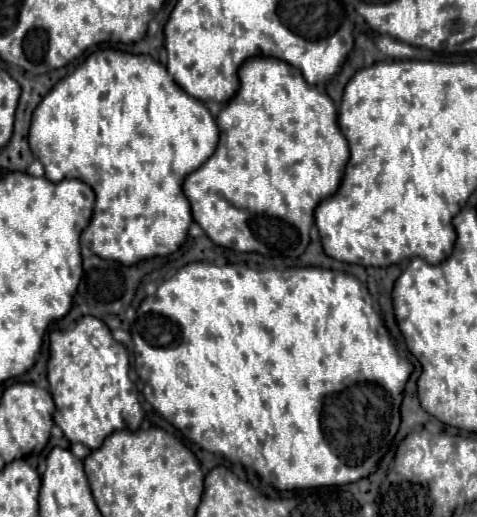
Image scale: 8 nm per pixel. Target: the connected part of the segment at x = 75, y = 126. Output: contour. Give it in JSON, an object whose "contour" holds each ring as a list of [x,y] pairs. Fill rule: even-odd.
{"contour":[[[98,50],[98,52],[90,54],[86,58],[86,62],[80,64],[74,70],[74,74],[66,76],[64,80],[60,80],[52,88],[52,92],[48,92],[44,96],[40,106],[34,110],[28,142],[30,142],[30,148],[32,148],[34,156],[44,164],[46,178],[50,182],[62,182],[64,178],[76,178],[76,180],[82,180],[82,182],[90,184],[90,188],[94,188],[94,192],[96,192],[94,216],[92,216],[88,228],[82,232],[82,242],[96,256],[100,256],[104,260],[114,260],[114,262],[120,262],[124,266],[136,266],[136,264],[140,264],[144,260],[156,258],[156,256],[170,256],[186,242],[188,228],[192,224],[192,212],[190,212],[190,202],[188,202],[188,198],[182,192],[182,184],[184,184],[184,178],[188,174],[198,170],[214,154],[214,148],[218,146],[218,132],[220,132],[218,124],[212,118],[212,114],[208,112],[205,103],[198,100],[198,98],[194,98],[194,96],[190,96],[190,94],[186,94],[174,82],[174,78],[168,74],[168,70],[160,62],[152,60],[150,56],[132,56],[132,54],[118,52],[118,50]]]}

